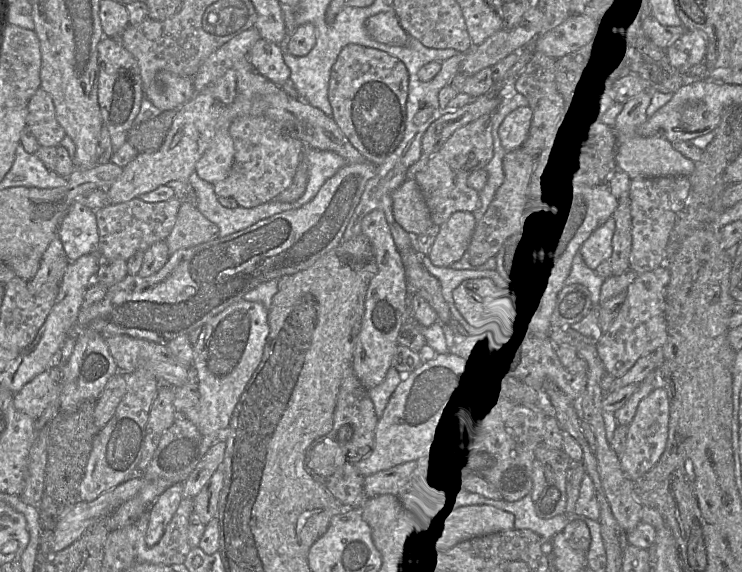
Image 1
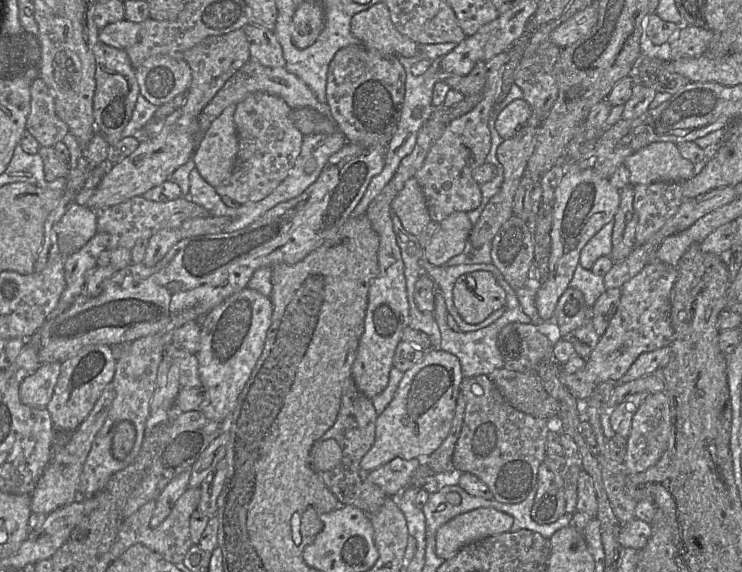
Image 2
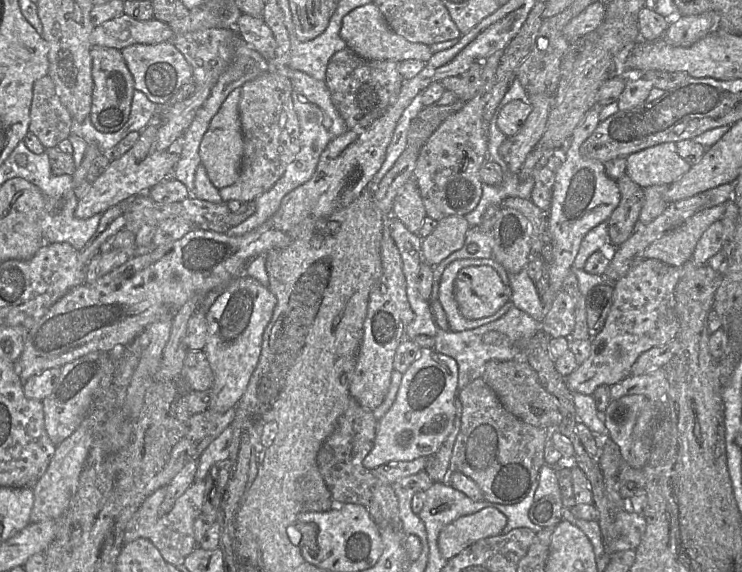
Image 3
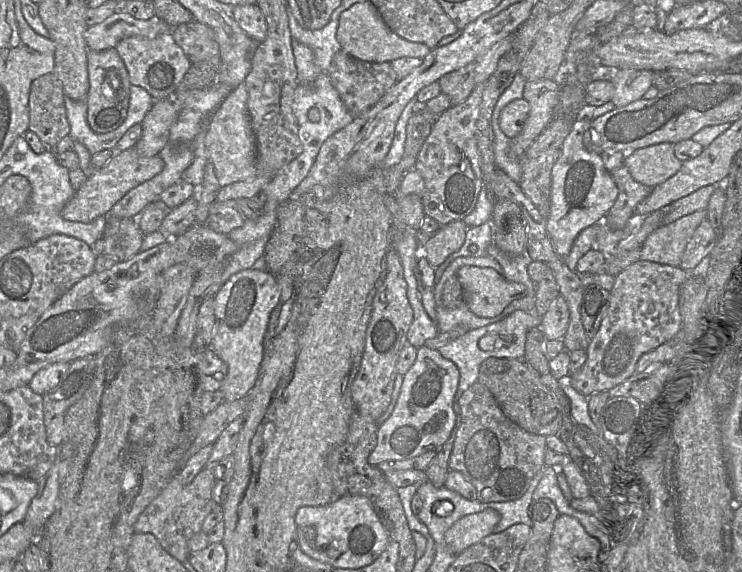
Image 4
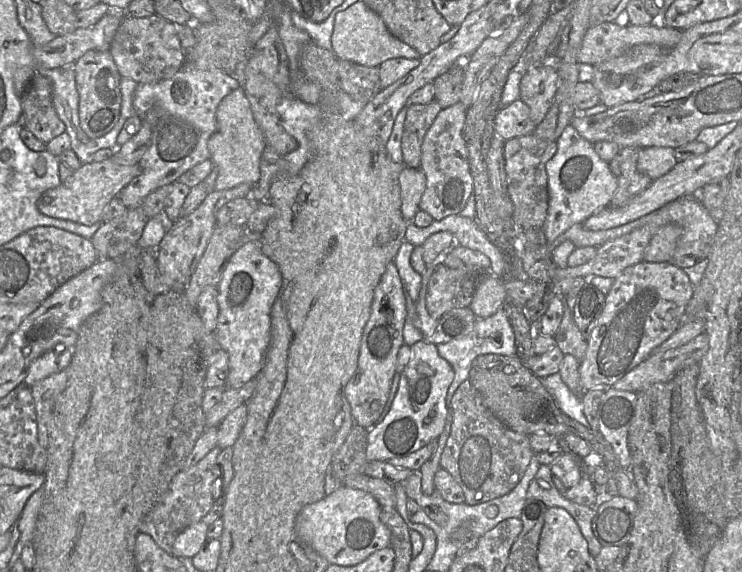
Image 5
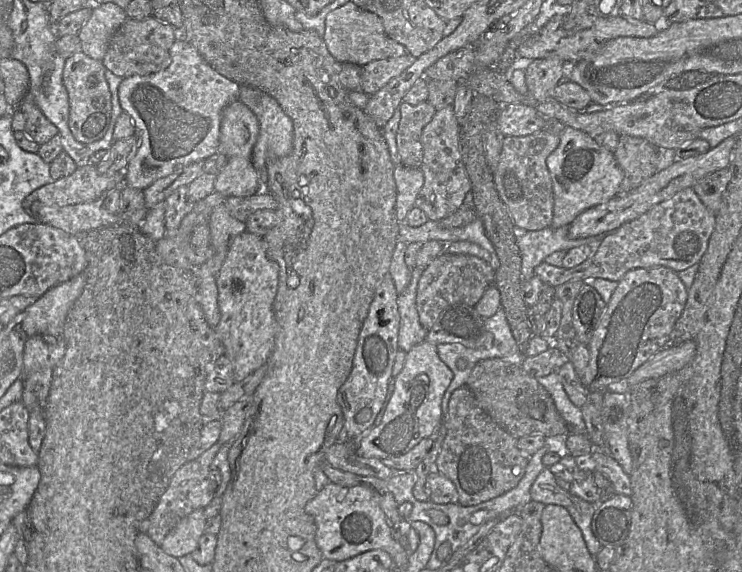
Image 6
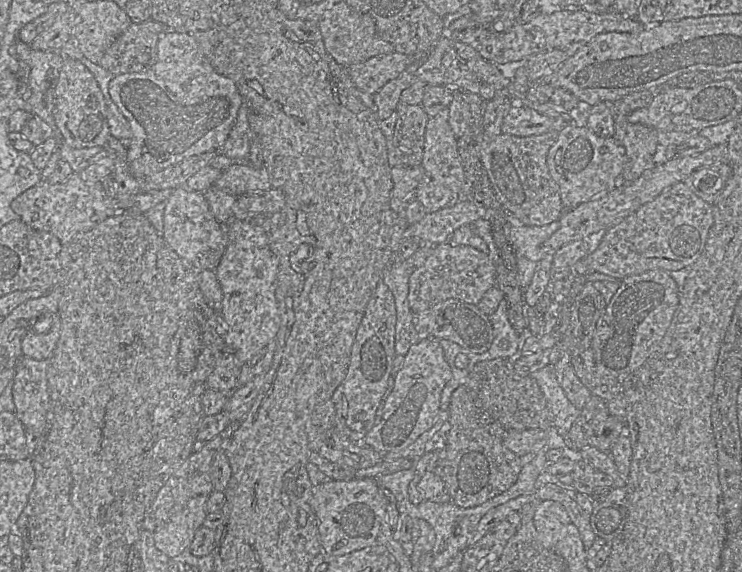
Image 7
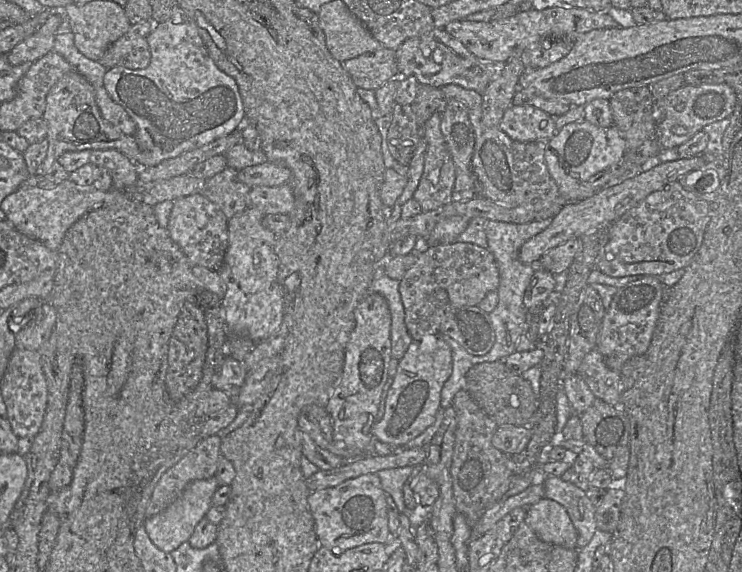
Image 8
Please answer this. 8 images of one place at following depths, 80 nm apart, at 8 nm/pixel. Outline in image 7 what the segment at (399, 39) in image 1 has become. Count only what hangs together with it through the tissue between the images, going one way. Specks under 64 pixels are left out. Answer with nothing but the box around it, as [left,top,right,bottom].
[319,1,395,66]

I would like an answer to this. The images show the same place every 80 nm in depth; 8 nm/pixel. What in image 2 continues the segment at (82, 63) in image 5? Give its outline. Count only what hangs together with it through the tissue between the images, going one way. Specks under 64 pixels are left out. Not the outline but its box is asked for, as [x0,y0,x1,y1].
[93,41,140,135]

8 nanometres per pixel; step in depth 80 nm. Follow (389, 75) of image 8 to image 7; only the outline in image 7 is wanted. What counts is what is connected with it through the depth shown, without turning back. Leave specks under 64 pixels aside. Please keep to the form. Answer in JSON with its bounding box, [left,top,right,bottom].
[347,51,410,93]

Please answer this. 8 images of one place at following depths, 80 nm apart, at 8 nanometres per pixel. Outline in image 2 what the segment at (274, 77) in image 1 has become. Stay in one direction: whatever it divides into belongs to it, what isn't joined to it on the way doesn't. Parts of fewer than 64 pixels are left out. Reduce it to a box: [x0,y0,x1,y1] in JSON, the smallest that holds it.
[241,23,285,68]

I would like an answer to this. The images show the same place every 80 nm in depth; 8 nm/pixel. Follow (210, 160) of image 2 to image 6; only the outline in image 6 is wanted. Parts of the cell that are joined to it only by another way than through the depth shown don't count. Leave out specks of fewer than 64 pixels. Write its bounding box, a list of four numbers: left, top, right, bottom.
[214,99,263,196]

